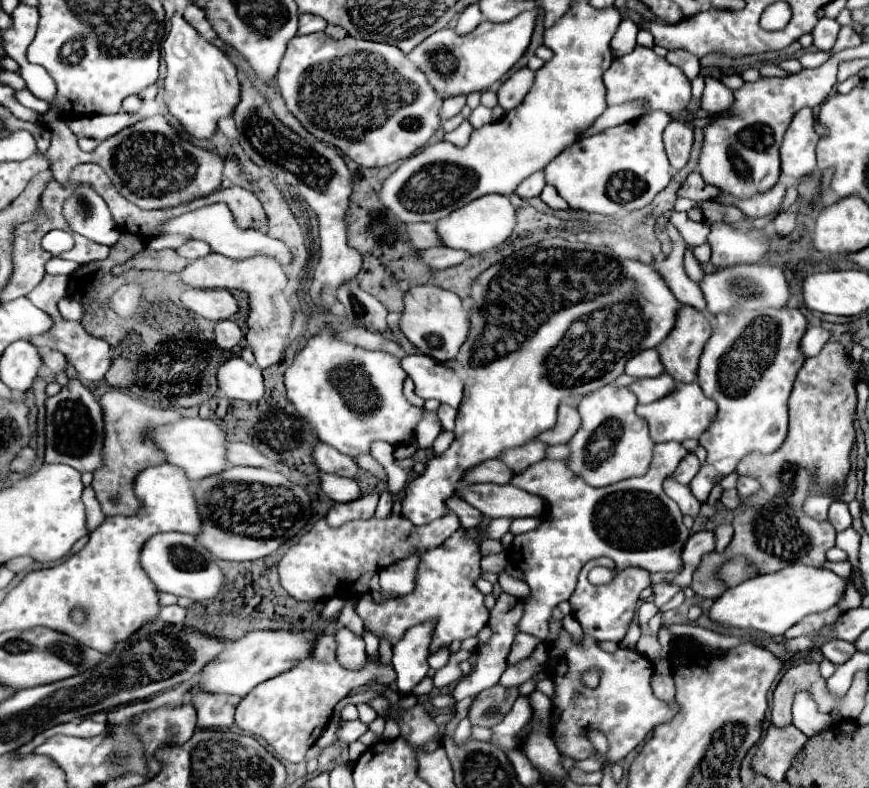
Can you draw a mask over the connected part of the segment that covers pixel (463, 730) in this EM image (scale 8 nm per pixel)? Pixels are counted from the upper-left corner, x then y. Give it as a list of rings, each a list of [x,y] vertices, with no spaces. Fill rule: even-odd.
[[[466,717],[459,722],[455,730],[455,734],[453,736],[455,744],[457,744],[457,746],[464,744],[464,739],[467,738],[469,734],[471,735],[471,724],[468,717]]]

